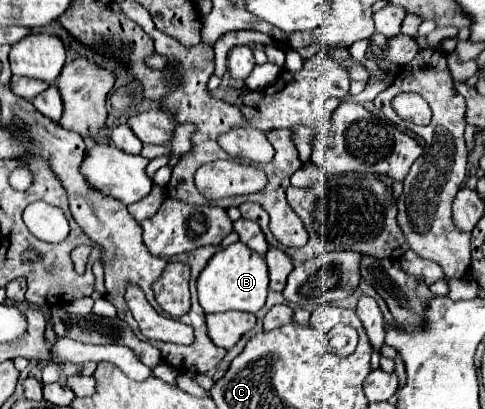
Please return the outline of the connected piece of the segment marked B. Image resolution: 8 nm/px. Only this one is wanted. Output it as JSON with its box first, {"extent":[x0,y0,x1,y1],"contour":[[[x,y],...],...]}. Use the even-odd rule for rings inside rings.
{"extent":[197,242,269,312],"contour":[[[235,242],[223,250],[219,250],[203,268],[203,272],[197,278],[197,294],[201,308],[211,312],[257,312],[263,308],[265,298],[269,292],[269,278],[267,278],[267,264],[265,258],[253,250],[249,250],[245,244]]]}

